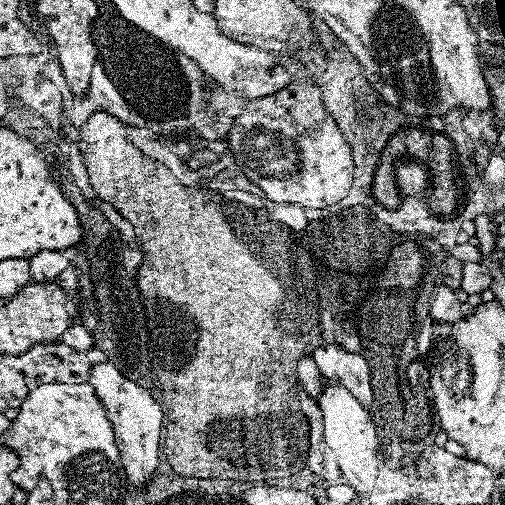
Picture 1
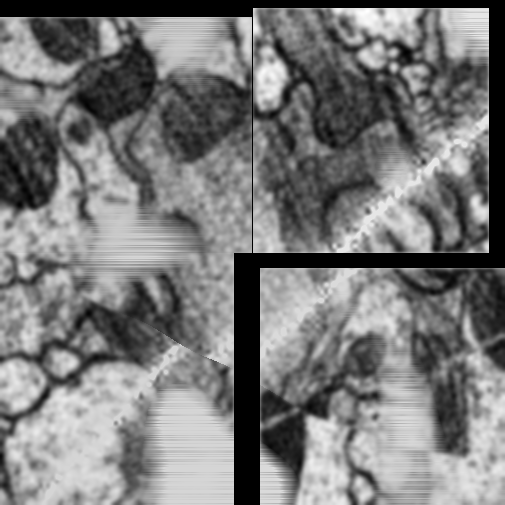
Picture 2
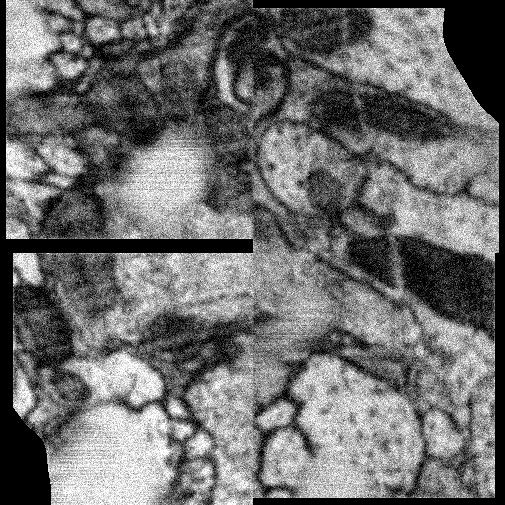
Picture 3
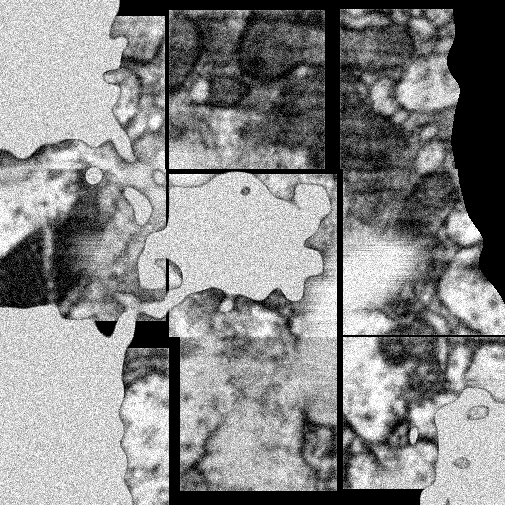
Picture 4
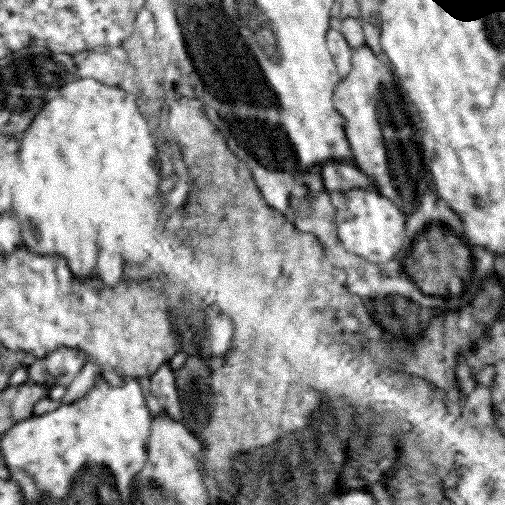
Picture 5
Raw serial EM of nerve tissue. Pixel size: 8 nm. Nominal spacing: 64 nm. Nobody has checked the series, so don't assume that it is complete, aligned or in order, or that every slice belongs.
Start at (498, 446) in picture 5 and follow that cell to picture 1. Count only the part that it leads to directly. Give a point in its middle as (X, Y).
(475, 278)

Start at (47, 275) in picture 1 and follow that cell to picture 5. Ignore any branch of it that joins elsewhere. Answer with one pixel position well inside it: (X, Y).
(110, 259)

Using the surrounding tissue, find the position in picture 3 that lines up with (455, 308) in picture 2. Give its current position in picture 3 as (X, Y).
(309, 68)

